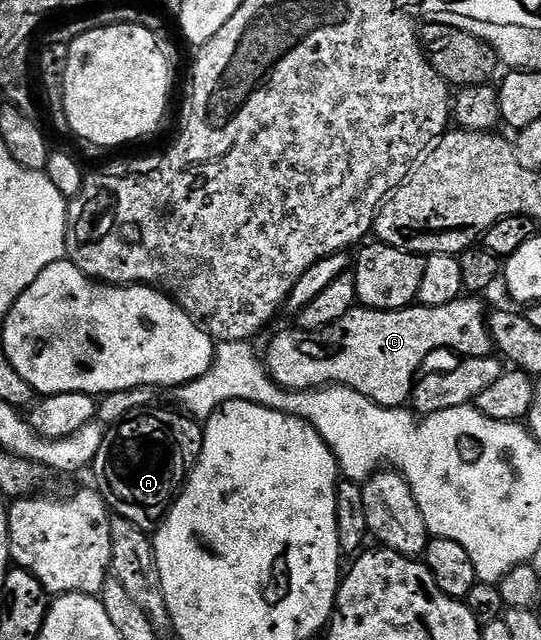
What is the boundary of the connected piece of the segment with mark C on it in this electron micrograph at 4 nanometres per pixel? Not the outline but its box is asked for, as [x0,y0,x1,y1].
[267,299,494,409]

